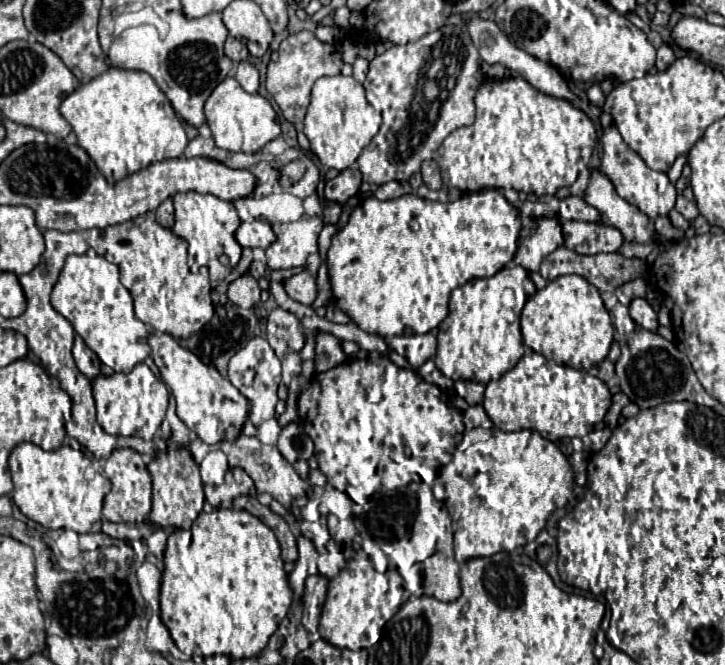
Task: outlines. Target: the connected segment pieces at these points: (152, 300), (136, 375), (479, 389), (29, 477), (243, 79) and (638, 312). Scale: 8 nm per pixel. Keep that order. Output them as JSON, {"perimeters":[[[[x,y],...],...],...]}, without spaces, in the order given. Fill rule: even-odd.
{"perimeters":[[[[146,212],[104,230],[92,228],[88,230],[88,244],[98,256],[120,266],[120,282],[134,298],[134,314],[152,330],[174,338],[190,338],[212,320],[214,306],[210,298],[212,286],[208,268],[190,272],[186,264],[186,240],[174,236],[172,230],[162,228],[156,222],[154,212]]],[[[136,364],[130,372],[120,372],[112,376],[98,376],[92,384],[98,422],[100,426],[114,436],[138,436],[142,440],[154,438],[156,430],[162,424],[168,408],[168,388],[152,374],[146,364]]],[[[458,380],[454,383],[454,390],[456,394],[464,398],[470,406],[482,404],[482,400],[484,400],[484,384],[480,384],[480,382]]],[[[20,442],[10,452],[10,474],[14,482],[12,500],[24,516],[38,522],[48,530],[74,530],[78,534],[90,532],[96,522],[102,520],[102,500],[110,490],[110,482],[96,474],[92,480],[86,480],[86,468],[92,466],[90,456],[72,446],[60,446],[58,450],[42,450],[32,442]]],[[[240,62],[238,68],[236,68],[236,74],[234,78],[240,82],[240,86],[250,92],[250,94],[256,94],[258,92],[258,70],[250,64],[250,62]]],[[[642,298],[632,300],[630,316],[638,326],[642,326],[642,328],[646,328],[650,332],[658,332],[658,326],[660,326],[658,316],[656,316],[656,312],[652,310],[652,306],[646,300],[642,300]]]]}

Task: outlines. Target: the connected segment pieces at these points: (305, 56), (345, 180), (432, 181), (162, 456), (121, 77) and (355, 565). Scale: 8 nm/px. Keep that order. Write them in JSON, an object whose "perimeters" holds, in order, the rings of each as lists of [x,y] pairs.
{"perimeters":[[[[308,30],[298,32],[298,34],[290,34],[288,38],[284,38],[278,54],[280,54],[278,62],[268,64],[266,90],[280,106],[282,116],[292,124],[300,124],[300,122],[304,122],[304,116],[306,116],[306,110],[310,104],[310,90],[312,90],[314,82],[322,76],[340,74],[342,56],[340,56],[338,46],[318,42],[314,32],[308,32]]],[[[342,170],[334,180],[328,180],[324,186],[324,198],[330,202],[346,204],[348,198],[352,198],[360,188],[362,176],[356,170]]],[[[426,160],[426,162],[422,164],[422,178],[424,178],[424,184],[426,184],[430,190],[440,190],[442,180],[440,180],[438,164],[436,164],[434,160]]],[[[182,446],[176,450],[164,450],[160,452],[150,464],[148,472],[152,476],[152,512],[148,520],[156,528],[174,528],[174,530],[190,530],[196,516],[202,512],[204,506],[204,490],[198,474],[196,462],[190,458],[190,452]]],[[[110,68],[68,94],[60,106],[72,126],[78,146],[88,152],[108,184],[116,184],[166,158],[180,158],[188,144],[186,132],[156,82],[138,70]]],[[[352,558],[348,560],[346,568],[330,580],[318,632],[326,642],[338,648],[370,648],[378,642],[382,626],[398,612],[398,608],[409,597],[410,594],[404,590],[403,579],[397,571],[387,570],[374,574],[374,566],[368,558]]]]}

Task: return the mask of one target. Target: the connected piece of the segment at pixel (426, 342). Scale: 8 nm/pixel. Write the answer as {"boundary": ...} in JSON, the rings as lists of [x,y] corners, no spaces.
{"boundary":[[[416,334],[416,336],[394,336],[388,342],[388,348],[404,356],[410,366],[416,370],[426,360],[436,354],[436,336],[434,334]]]}

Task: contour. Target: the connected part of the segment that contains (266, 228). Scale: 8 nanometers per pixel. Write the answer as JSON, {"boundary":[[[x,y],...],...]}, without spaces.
{"boundary":[[[266,220],[242,222],[236,230],[236,240],[242,248],[266,248],[274,242],[274,232]]]}

